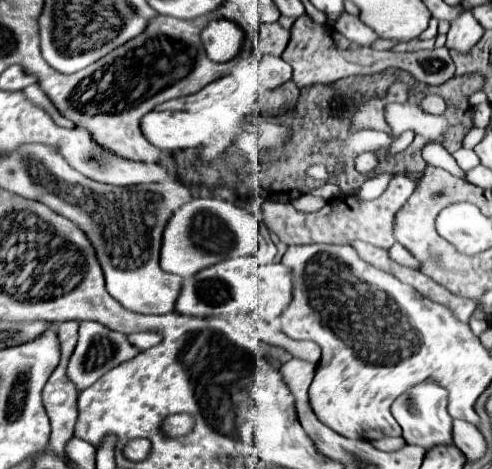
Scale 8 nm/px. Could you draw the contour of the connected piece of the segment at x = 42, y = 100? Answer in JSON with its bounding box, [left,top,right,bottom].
[23,84,75,128]

